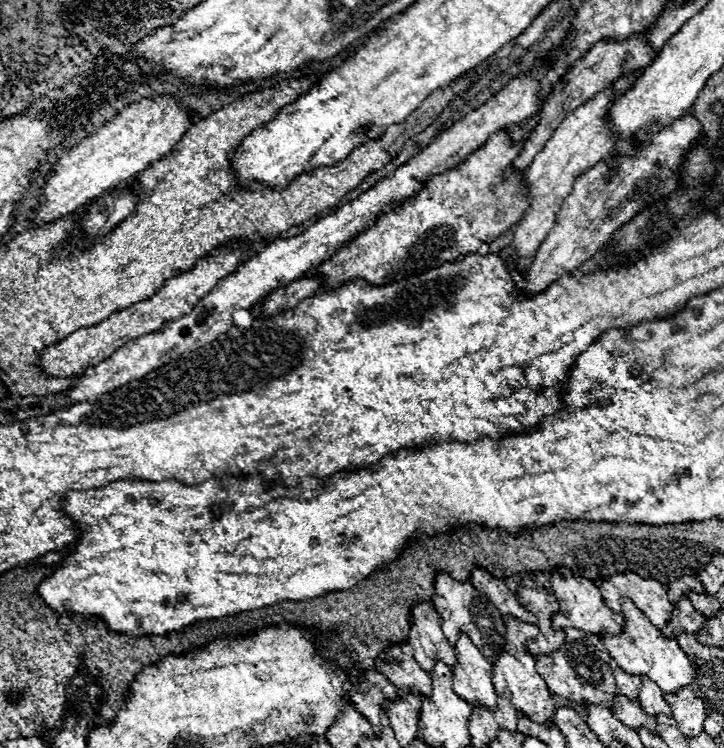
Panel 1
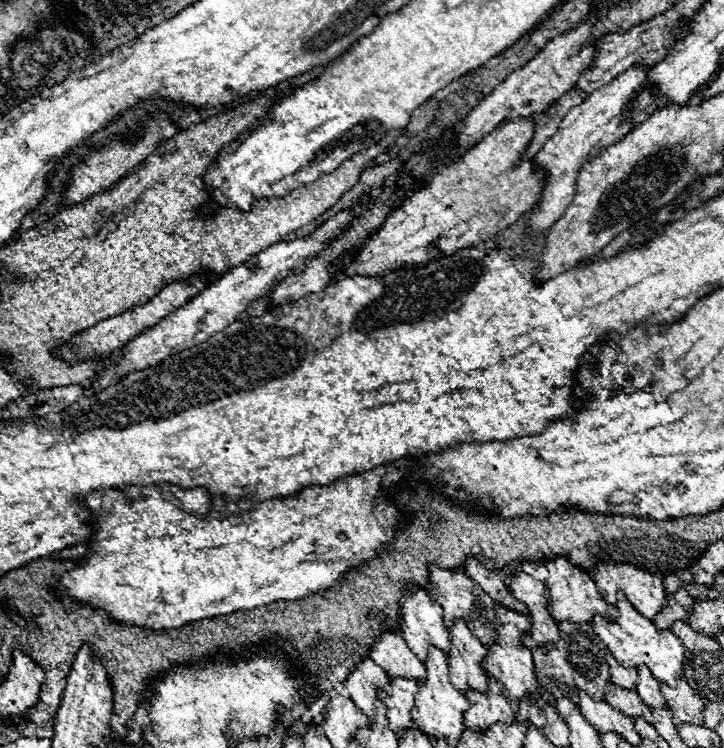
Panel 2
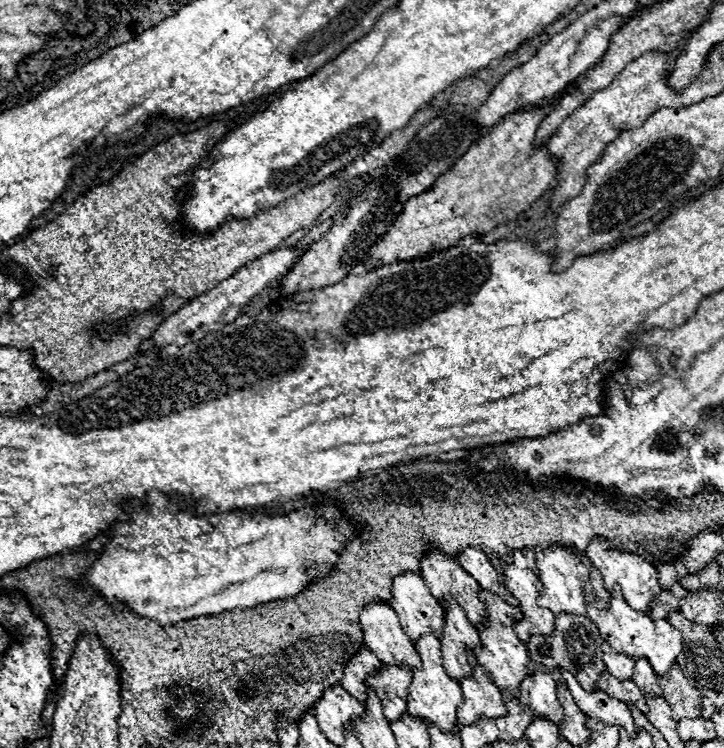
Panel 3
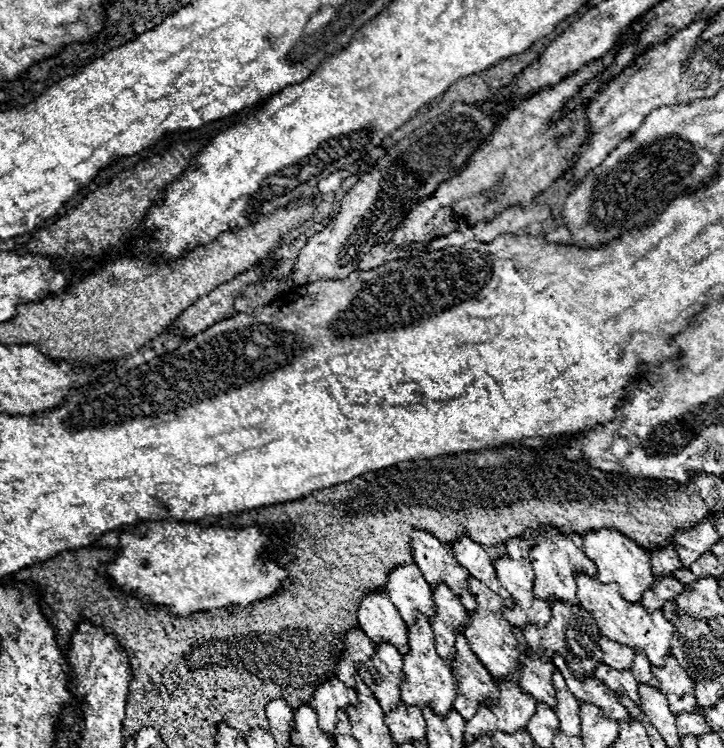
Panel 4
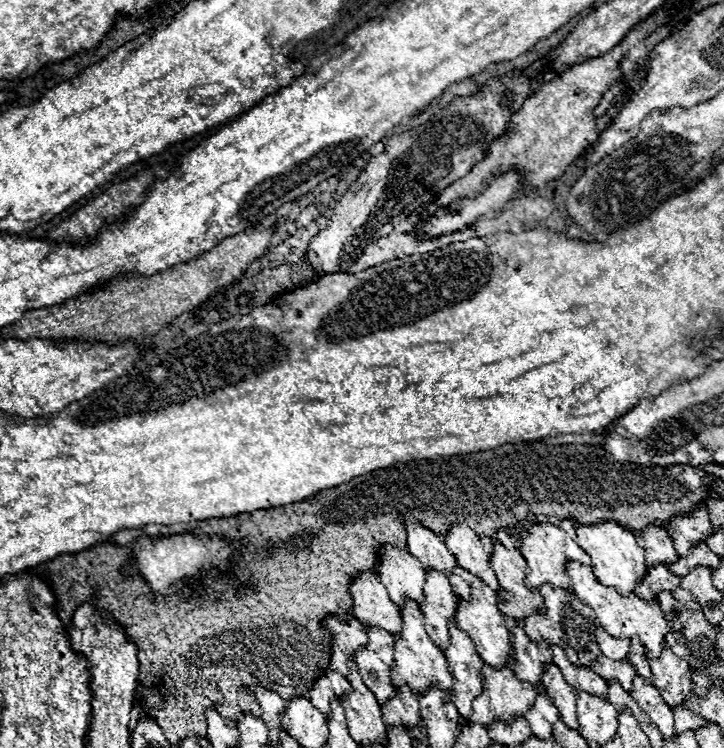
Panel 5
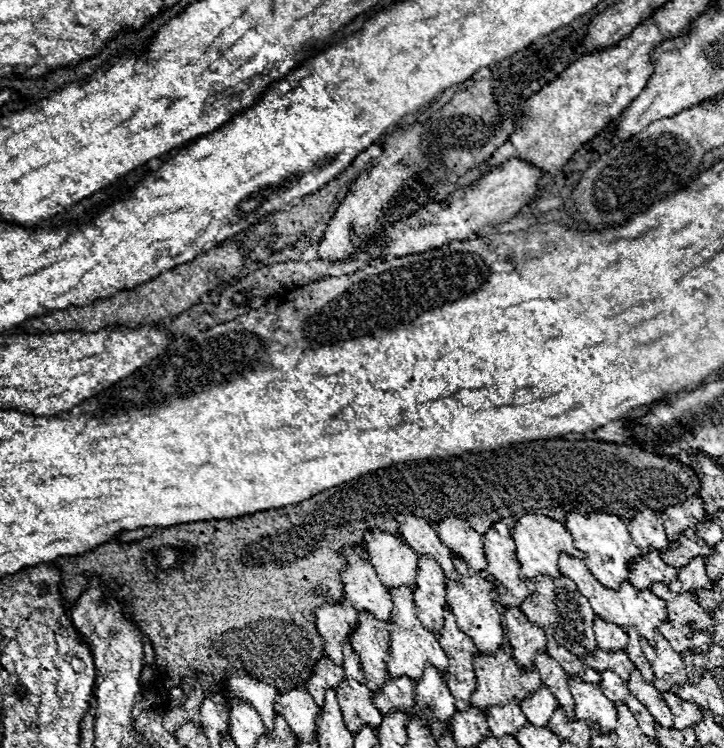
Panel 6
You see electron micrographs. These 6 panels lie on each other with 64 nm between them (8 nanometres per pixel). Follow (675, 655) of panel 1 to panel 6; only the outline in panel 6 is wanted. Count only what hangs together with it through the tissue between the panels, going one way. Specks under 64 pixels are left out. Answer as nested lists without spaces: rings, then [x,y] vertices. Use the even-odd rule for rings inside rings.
[[[564,556],[564,558],[558,558],[558,566],[560,566],[560,572],[564,576],[568,576],[578,592],[582,592],[582,596],[588,598],[590,606],[594,608],[596,616],[600,616],[602,620],[614,624],[614,626],[620,626],[624,630],[628,628],[636,628],[640,632],[642,638],[646,638],[652,646],[656,644],[656,634],[658,634],[658,628],[662,622],[666,622],[666,610],[664,610],[664,600],[660,600],[658,596],[654,596],[650,590],[646,592],[638,592],[630,582],[622,584],[620,590],[612,590],[612,588],[606,588],[602,586],[594,576],[592,572],[586,568],[586,564],[578,558],[572,558],[572,556]]]

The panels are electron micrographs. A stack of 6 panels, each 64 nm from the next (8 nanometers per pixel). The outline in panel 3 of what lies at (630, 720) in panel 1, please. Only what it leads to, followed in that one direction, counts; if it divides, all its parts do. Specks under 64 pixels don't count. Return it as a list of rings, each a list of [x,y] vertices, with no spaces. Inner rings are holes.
[[[604,672],[602,678],[600,678],[600,688],[614,700],[622,702],[622,704],[632,704],[636,706],[642,714],[648,712],[648,706],[646,706],[646,700],[640,692],[640,688],[630,680],[630,682],[620,682],[616,680],[612,674]]]

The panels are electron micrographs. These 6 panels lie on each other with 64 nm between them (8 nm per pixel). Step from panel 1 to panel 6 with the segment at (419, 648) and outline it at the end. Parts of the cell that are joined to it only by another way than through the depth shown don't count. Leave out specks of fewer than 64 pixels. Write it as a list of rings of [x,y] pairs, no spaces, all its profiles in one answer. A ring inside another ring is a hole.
[[[366,532],[364,536],[370,562],[378,572],[382,584],[390,588],[406,586],[414,592],[418,576],[418,556],[412,552],[404,540],[384,534],[384,532]]]

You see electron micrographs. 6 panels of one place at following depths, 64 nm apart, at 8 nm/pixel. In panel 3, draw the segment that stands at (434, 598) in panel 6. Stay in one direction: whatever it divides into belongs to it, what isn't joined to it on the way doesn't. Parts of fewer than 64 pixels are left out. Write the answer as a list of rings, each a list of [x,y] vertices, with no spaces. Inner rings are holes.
[[[452,600],[448,602],[448,612],[444,618],[444,638],[442,638],[442,656],[446,672],[452,680],[460,682],[464,676],[472,674],[468,664],[468,652],[480,648],[480,638],[476,628],[466,622],[466,614]]]

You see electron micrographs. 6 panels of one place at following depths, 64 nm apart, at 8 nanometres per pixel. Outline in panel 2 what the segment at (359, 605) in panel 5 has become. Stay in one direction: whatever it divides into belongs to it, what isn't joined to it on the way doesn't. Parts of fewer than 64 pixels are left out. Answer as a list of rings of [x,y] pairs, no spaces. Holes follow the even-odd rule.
[[[386,632],[372,646],[370,658],[388,672],[390,678],[412,678],[416,682],[426,680],[424,664],[414,656],[414,652],[406,646],[400,632]]]

